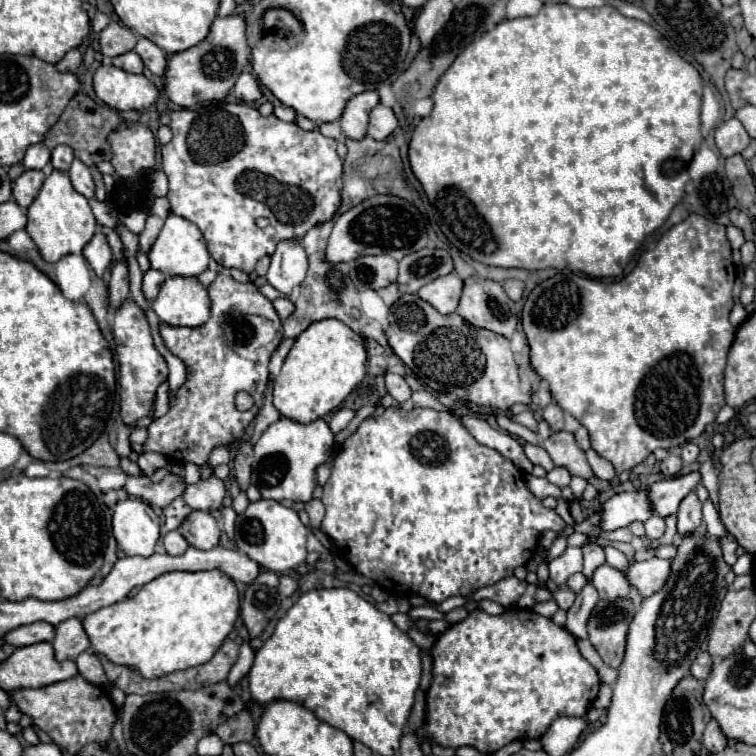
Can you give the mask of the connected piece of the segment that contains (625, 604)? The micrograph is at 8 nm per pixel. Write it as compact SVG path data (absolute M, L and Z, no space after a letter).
M629 599L621 601L597 601L589 617L589 641L601 655L601 659L617 669L625 653L625 637L631 621L631 611L635 605Z

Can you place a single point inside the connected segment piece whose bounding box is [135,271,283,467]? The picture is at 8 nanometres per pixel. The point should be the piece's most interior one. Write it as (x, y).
(230, 353)

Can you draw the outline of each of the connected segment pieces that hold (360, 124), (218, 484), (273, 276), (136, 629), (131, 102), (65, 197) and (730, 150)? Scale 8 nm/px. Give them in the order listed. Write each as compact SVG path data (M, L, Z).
M377 91L359 93L357 97L349 99L349 103L345 105L345 111L343 111L341 119L339 119L341 131L345 133L345 137L359 141L359 139L363 139L367 135L369 113L377 103L379 103Z
M209 477L195 485L187 485L183 499L191 509L207 511L207 509L219 509L225 493L227 493L227 489L225 489L223 480Z
M281 241L271 255L271 267L267 271L267 283L281 295L289 295L307 273L307 255L301 241Z
M173 571L143 585L133 597L85 615L81 625L95 655L135 669L147 679L157 679L207 663L231 633L237 617L237 587L221 571Z
M101 65L93 77L97 97L117 111L141 111L159 99L157 87L145 77L127 73L113 65Z
M53 169L53 173L45 179L39 195L27 209L25 231L35 241L41 257L49 263L55 263L69 253L81 253L83 247L95 235L95 229L97 229L97 221L91 213L89 201L73 189L67 173Z
M735 117L721 123L715 131L715 145L721 153L721 157L725 157L725 159L735 153L741 153L749 143L751 143L751 137L743 129L741 121Z

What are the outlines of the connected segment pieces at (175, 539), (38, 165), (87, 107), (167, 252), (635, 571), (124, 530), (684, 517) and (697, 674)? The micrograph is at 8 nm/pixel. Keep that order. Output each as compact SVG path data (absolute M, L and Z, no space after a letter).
M169 531L165 537L163 537L163 545L165 545L165 551L169 555L181 555L185 553L185 549L189 547L187 539L179 533L179 531Z
M35 143L27 149L23 165L25 165L25 169L43 169L49 163L49 157L51 157L51 151L45 145Z
M77 93L69 105L65 107L63 115L59 117L59 121L45 133L43 137L43 143L53 149L55 145L69 145L73 151L75 151L75 157L79 161L83 161L85 165L93 167L101 161L109 161L111 159L111 149L109 149L109 143L107 143L107 135L121 127L121 115L105 105L99 105L95 103L91 97L87 97L85 93Z
M169 213L155 245L149 251L149 261L151 261L151 269L161 271L167 277L197 277L207 269L209 251L207 251L205 239L201 231L197 229L197 225L193 225L191 221L183 217Z
M651 557L641 563L629 563L623 571L631 587L635 587L643 597L649 597L661 589L665 577L669 577L669 561L661 557Z
M121 499L113 511L113 535L127 555L149 557L159 541L159 517L141 499Z
M691 491L679 505L677 511L677 531L679 535L695 533L701 525L701 501L697 499L695 491Z
M701 651L701 653L697 655L697 659L693 661L693 665L691 665L691 675L693 675L695 679L701 679L701 681L703 681L703 679L709 677L711 665L713 665L713 661L711 661L709 653L707 653L707 651Z

